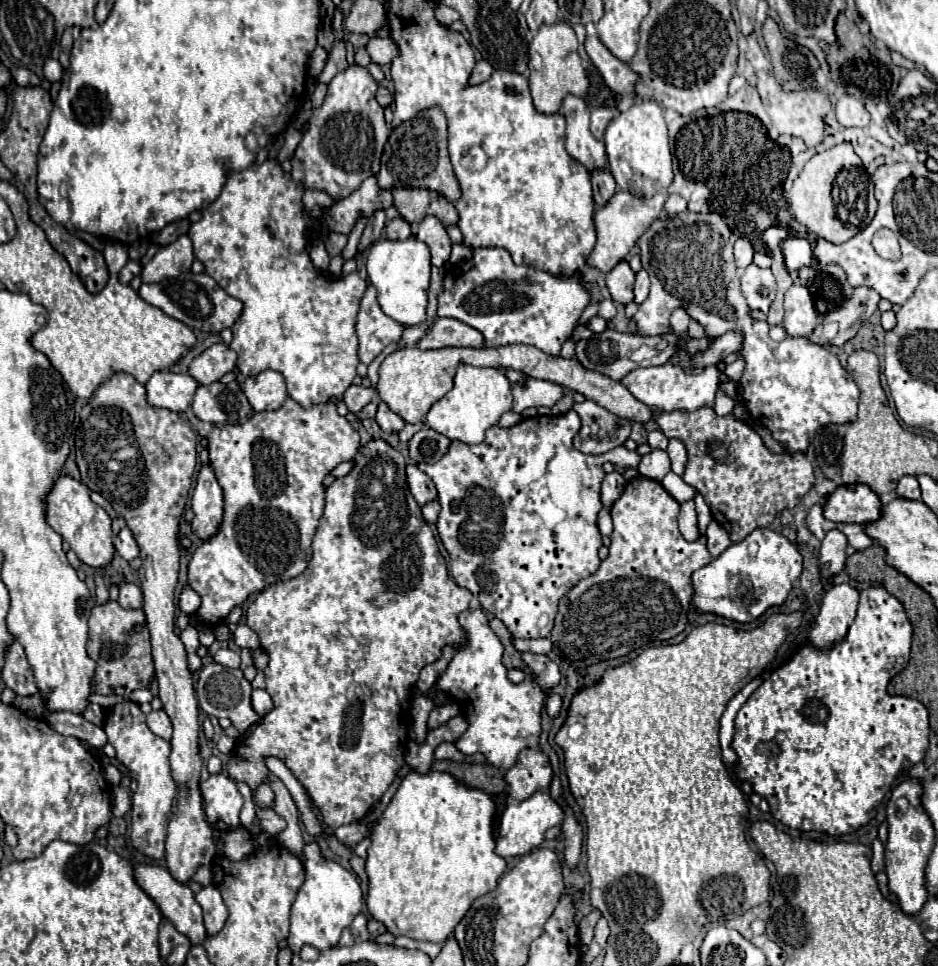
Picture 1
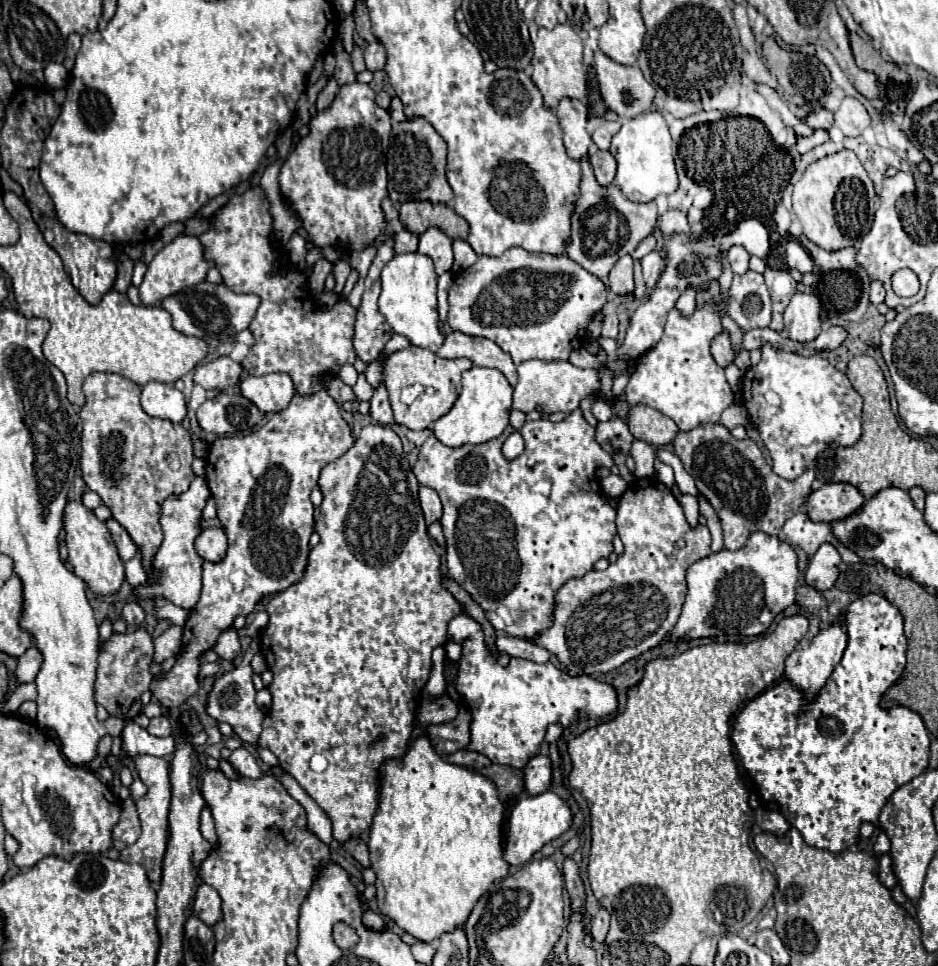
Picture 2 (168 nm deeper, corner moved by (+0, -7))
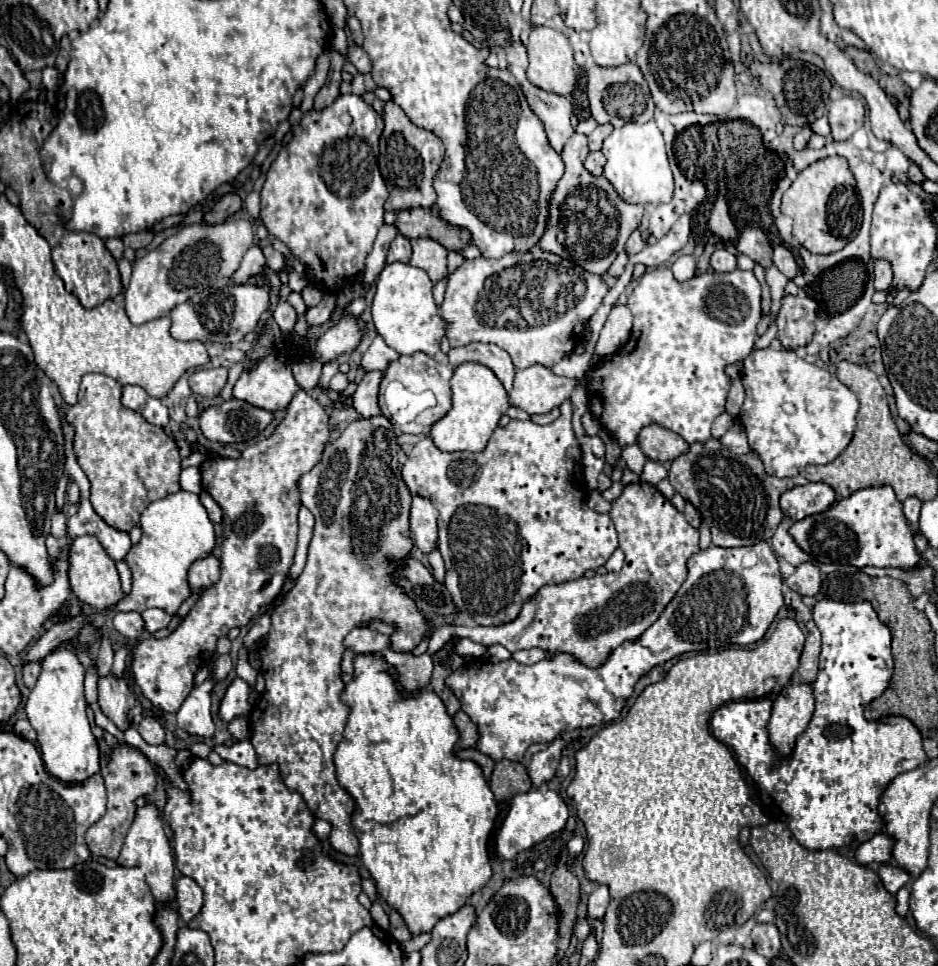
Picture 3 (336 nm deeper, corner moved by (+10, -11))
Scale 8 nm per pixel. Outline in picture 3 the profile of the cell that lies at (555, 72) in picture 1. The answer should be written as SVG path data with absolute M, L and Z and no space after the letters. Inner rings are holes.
M536 26L530 32L530 40L528 40L528 70L526 76L528 80L546 90L546 92L554 92L560 96L570 96L574 86L576 86L576 70L574 70L574 56L572 56L572 46L570 40L558 32L552 30L548 26Z

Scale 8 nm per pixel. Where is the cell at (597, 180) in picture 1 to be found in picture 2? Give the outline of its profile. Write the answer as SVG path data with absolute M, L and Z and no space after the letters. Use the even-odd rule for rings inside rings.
M594 150L590 156L598 184L608 186L616 176L616 160L608 150Z

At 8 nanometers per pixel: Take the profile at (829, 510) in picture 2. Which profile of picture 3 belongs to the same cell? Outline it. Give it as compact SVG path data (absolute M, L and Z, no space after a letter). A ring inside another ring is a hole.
M806 484L784 492L780 498L780 508L784 516L796 522L804 520L806 516L826 512L826 508L834 504L834 500L836 492L828 484Z

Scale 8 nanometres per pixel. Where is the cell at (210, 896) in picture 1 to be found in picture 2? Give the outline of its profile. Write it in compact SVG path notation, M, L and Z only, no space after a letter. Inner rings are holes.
M208 884L198 886L196 900L194 900L194 916L198 916L208 926L214 926L220 920L220 916L222 916L220 896L212 886L208 886Z

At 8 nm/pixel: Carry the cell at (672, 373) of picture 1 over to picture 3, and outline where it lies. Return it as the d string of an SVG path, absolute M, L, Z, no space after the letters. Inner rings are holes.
M654 268L638 280L638 286L628 298L628 308L634 314L630 340L612 358L590 370L590 412L610 430L620 446L634 444L640 428L652 422L674 430L688 444L706 442L712 420L724 412L730 390L730 378L724 374L724 366L744 360L758 337L757 325L762 317L758 280L752 272L734 270L728 274L708 272L680 284L674 280L670 268Z

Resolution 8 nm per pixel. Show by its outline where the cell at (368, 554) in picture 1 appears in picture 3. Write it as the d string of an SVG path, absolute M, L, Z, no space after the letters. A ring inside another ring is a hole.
M374 416L370 420L358 420L348 424L338 440L326 446L322 460L300 478L298 482L302 504L314 514L314 534L308 548L308 560L298 576L294 588L284 596L282 604L270 616L270 632L262 638L258 654L262 660L262 676L266 680L266 690L260 702L250 714L252 746L256 750L258 762L262 766L278 764L280 776L288 790L302 794L308 810L332 824L330 844L334 850L356 856L358 838L352 828L354 798L338 784L334 770L334 752L342 742L346 720L350 708L342 704L342 656L346 652L344 638L354 628L360 628L372 620L386 622L394 626L390 634L390 648L394 652L412 652L424 636L432 636L432 624L418 610L414 600L398 588L398 582L390 572L394 564L390 560L406 560L412 556L414 542L410 538L410 502L412 494L406 488L400 468L398 468L398 442L392 424L384 416Z

